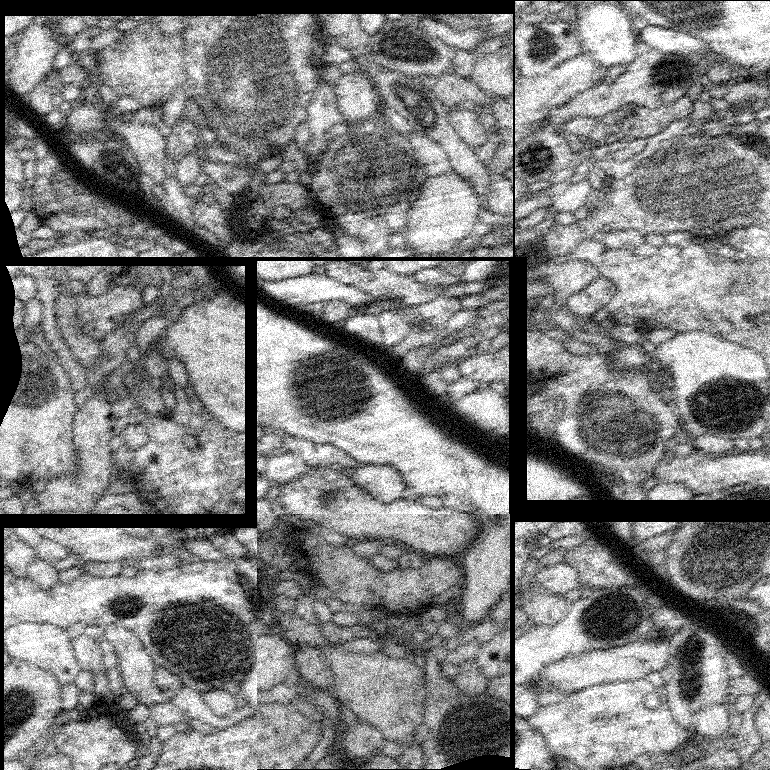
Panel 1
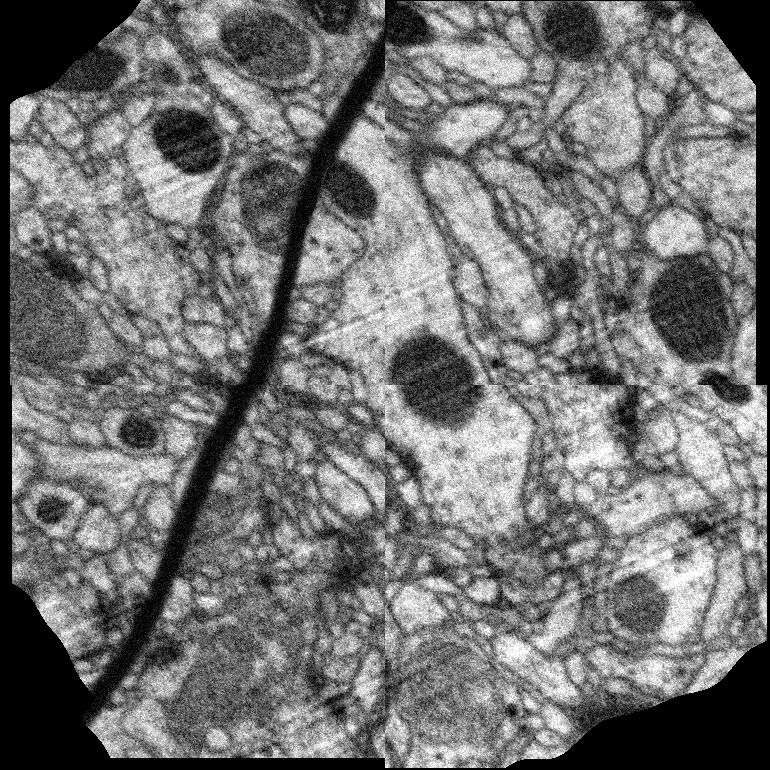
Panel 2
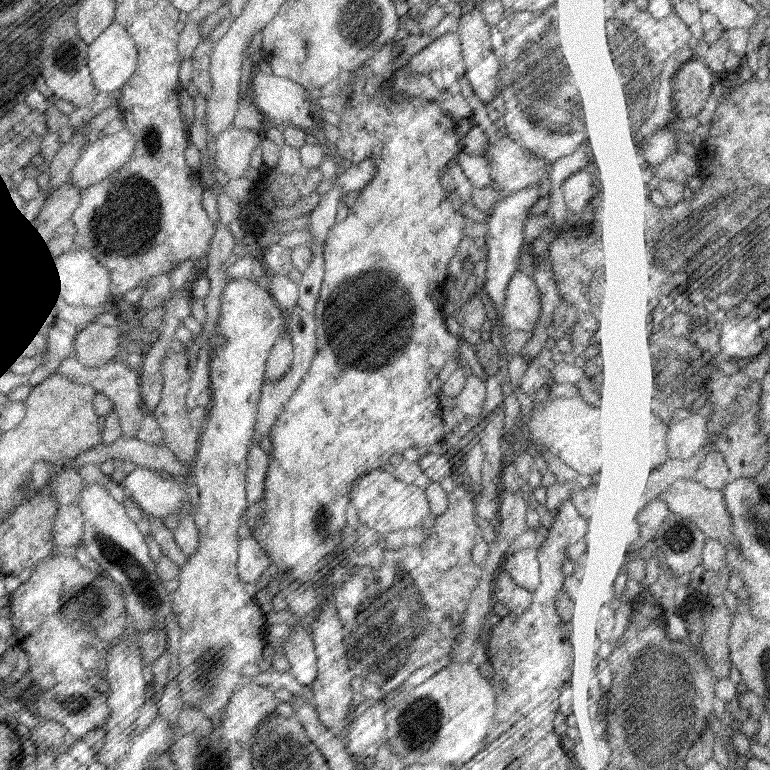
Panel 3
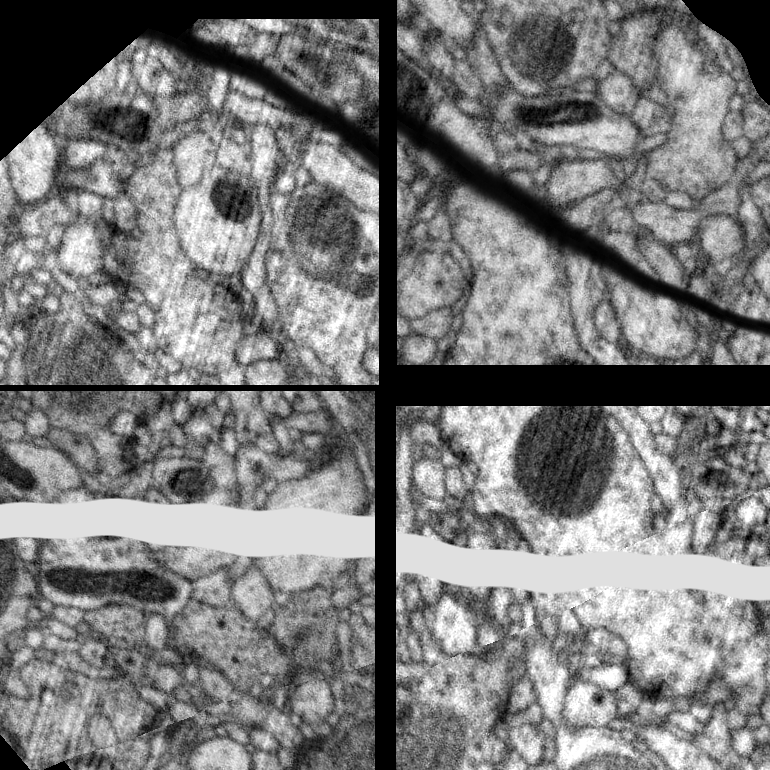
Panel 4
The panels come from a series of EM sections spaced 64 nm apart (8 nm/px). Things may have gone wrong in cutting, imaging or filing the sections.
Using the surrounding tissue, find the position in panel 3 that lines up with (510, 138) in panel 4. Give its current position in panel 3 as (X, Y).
(163, 569)

